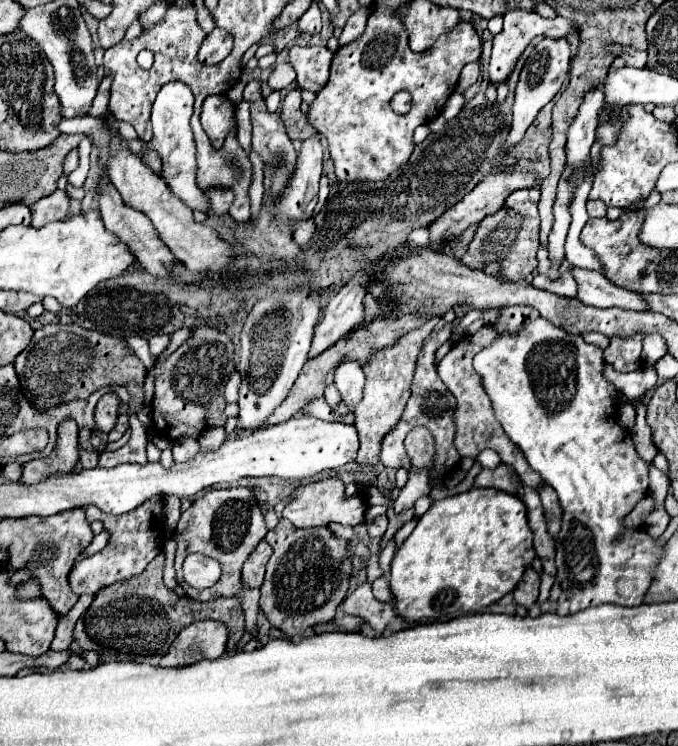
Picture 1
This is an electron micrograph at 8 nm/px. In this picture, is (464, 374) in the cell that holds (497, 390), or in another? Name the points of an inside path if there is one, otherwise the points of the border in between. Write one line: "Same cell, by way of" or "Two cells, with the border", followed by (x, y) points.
Two cells, with the border (492, 344), (482, 351), (477, 351), (473, 363), (475, 371), (481, 376), (484, 390), (486, 390), (487, 395), (490, 397), (496, 418), (504, 429)

